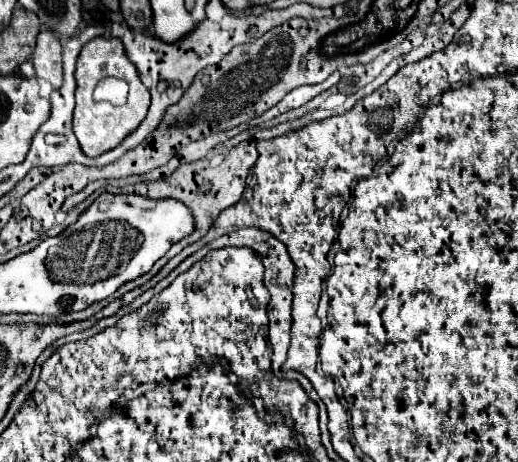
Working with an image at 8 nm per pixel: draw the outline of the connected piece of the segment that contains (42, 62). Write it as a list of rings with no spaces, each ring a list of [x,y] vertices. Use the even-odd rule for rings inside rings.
[[[45,29],[37,35],[37,47],[33,53],[33,65],[39,79],[45,79],[53,85],[53,89],[61,87],[63,69],[61,69],[61,41],[55,31]]]

